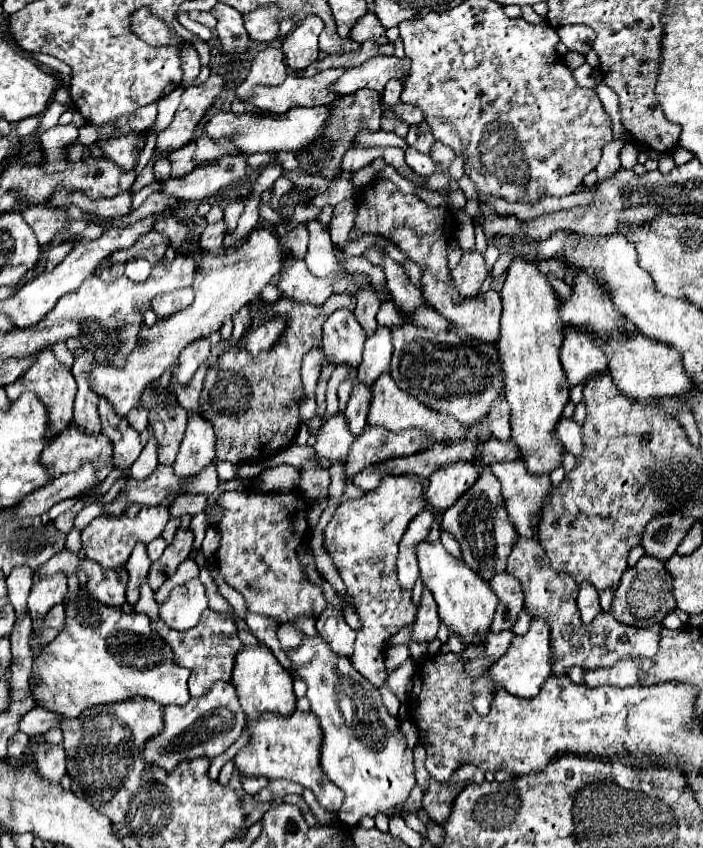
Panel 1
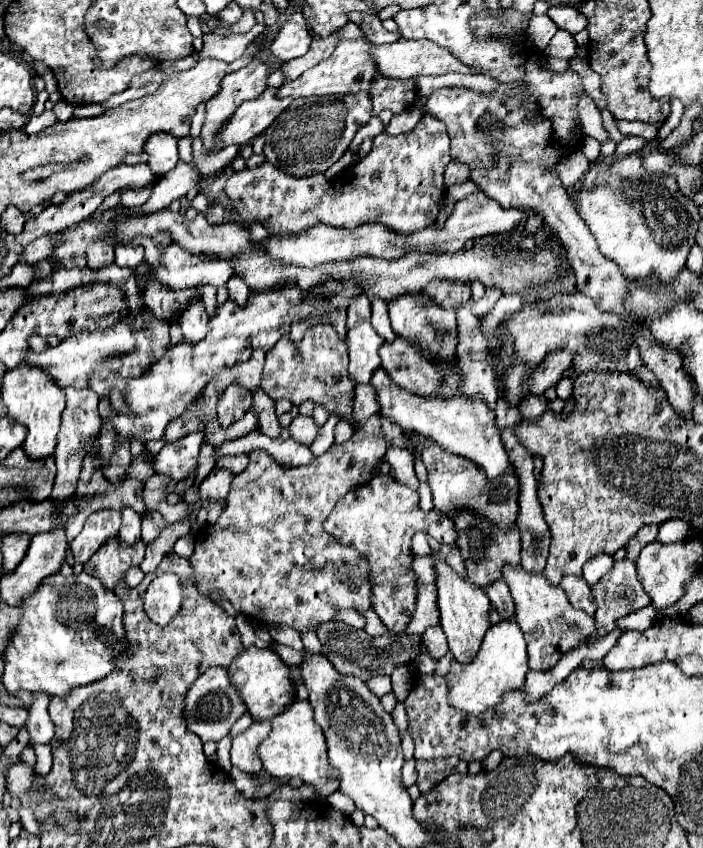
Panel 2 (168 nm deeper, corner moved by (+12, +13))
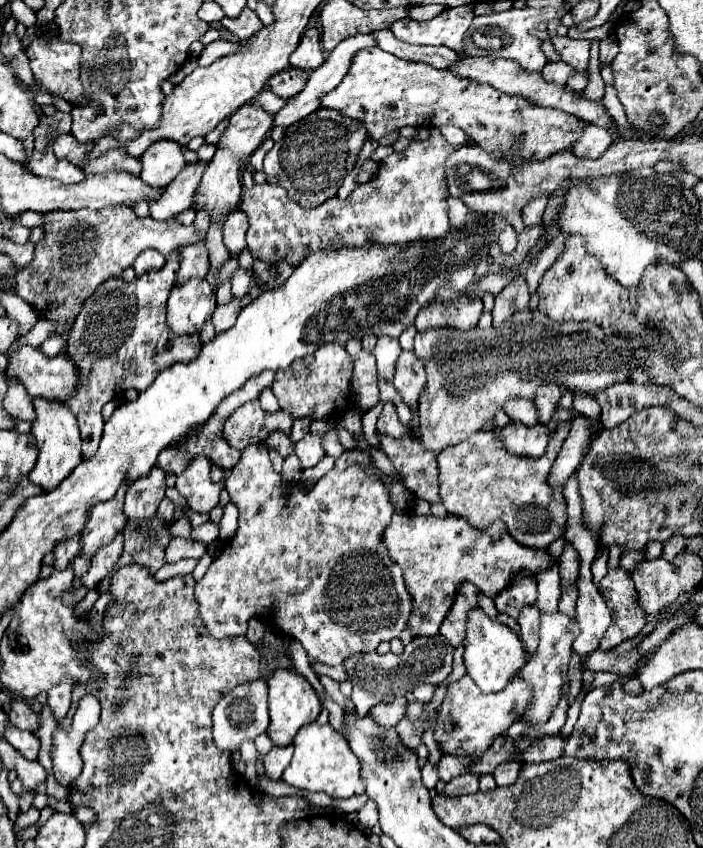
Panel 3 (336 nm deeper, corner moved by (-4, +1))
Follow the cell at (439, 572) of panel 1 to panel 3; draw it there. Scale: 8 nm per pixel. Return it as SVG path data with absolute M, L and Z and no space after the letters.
M474 608L468 616L468 634L466 634L466 652L464 664L468 676L478 684L482 692L500 692L526 664L526 650L522 640L498 620L490 620L480 608Z

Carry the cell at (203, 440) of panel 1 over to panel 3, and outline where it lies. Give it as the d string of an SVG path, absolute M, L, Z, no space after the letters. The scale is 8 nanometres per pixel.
M196 456L188 468L178 476L176 490L186 498L188 508L194 512L210 512L218 506L222 486L210 478L210 458Z

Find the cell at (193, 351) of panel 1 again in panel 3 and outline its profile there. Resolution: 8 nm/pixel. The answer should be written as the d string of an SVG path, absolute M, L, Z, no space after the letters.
M232 298L228 304L218 306L212 314L212 322L216 326L216 332L224 332L224 330L232 328L236 324L236 318L238 318L240 310L242 310L242 306L240 306L238 298Z

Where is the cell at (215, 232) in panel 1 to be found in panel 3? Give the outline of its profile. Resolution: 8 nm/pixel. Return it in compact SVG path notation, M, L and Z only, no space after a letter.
M240 210L232 212L232 216L228 216L228 220L224 222L224 244L232 256L238 256L246 248L246 230L248 218Z

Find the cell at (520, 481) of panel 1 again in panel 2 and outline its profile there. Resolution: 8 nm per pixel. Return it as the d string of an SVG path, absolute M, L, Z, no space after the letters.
M378 368L372 374L372 382L376 388L380 414L392 422L396 422L408 434L420 434L426 440L434 440L444 450L464 456L476 462L488 476L488 480L498 480L502 474L512 470L510 456L500 442L500 430L494 424L494 412L482 400L468 400L468 396L438 396L438 398L424 398L406 392L400 388L384 368Z

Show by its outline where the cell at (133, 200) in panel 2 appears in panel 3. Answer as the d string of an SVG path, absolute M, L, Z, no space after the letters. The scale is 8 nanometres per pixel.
M196 162L196 164L186 164L184 172L168 184L164 194L158 198L158 202L150 202L150 216L154 220L170 220L182 210L190 208L192 196L196 188L200 186L200 176L204 174L208 162Z

